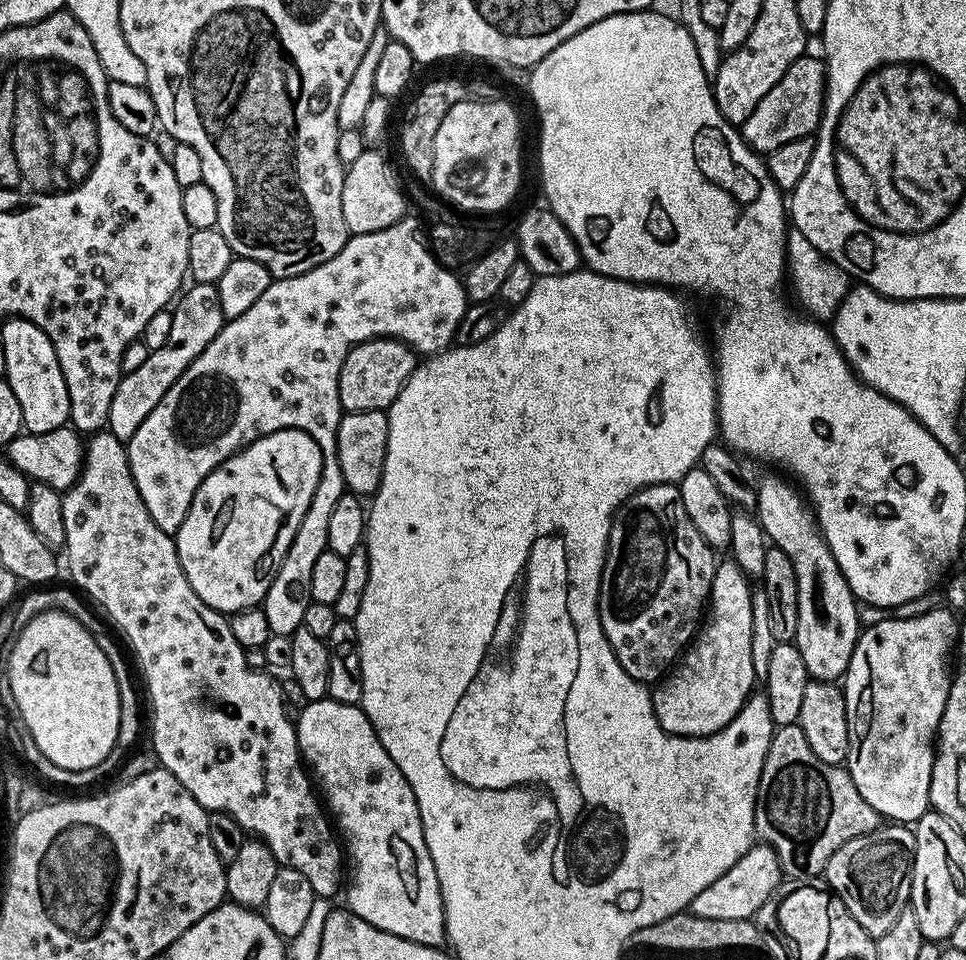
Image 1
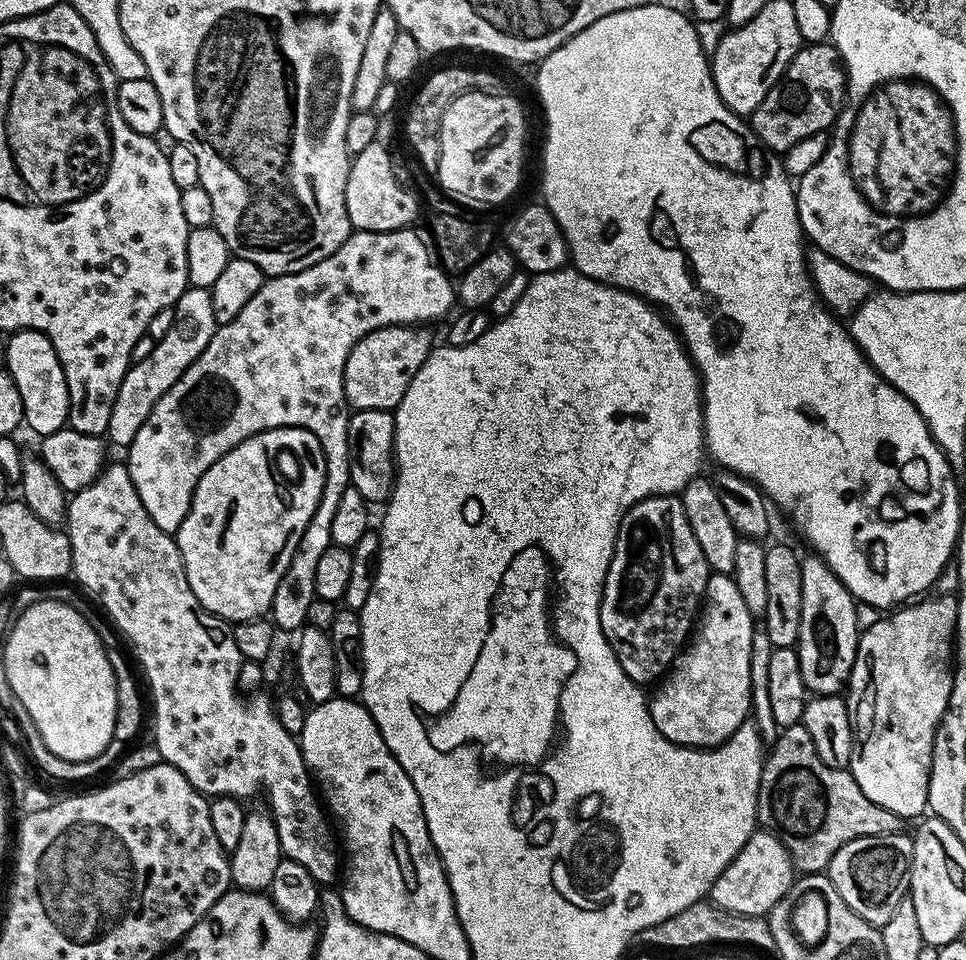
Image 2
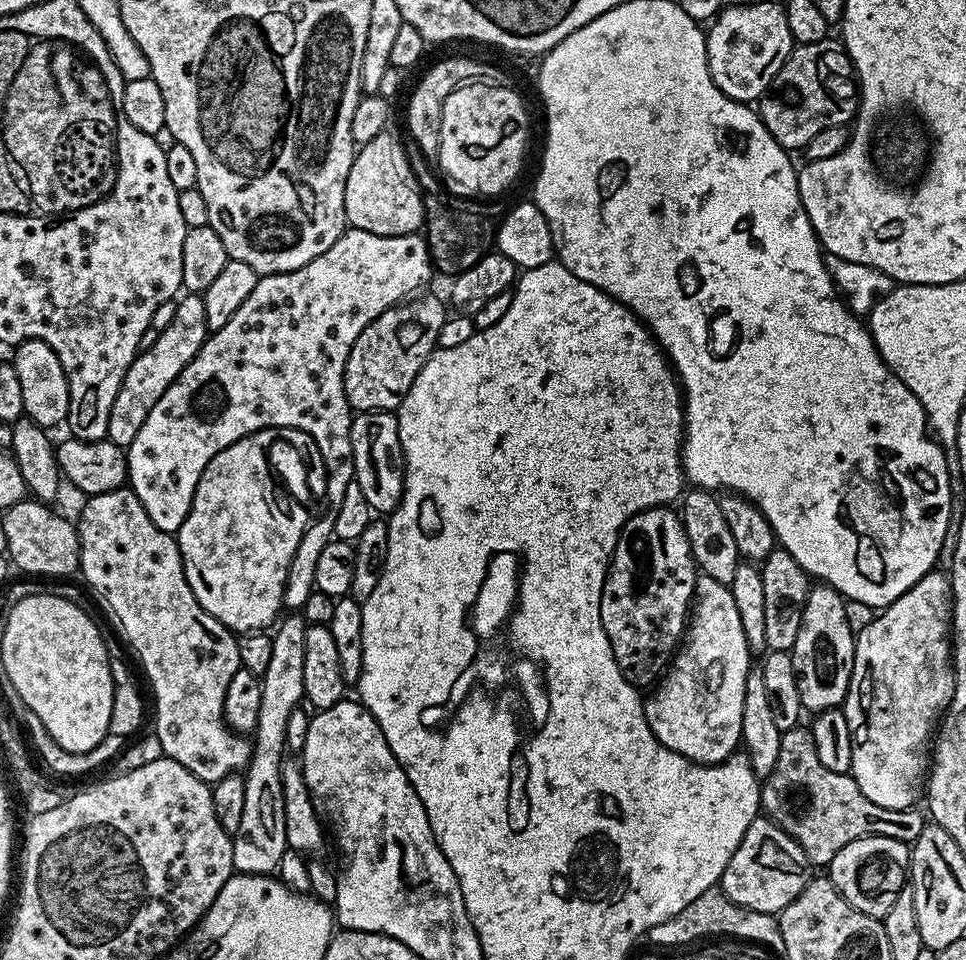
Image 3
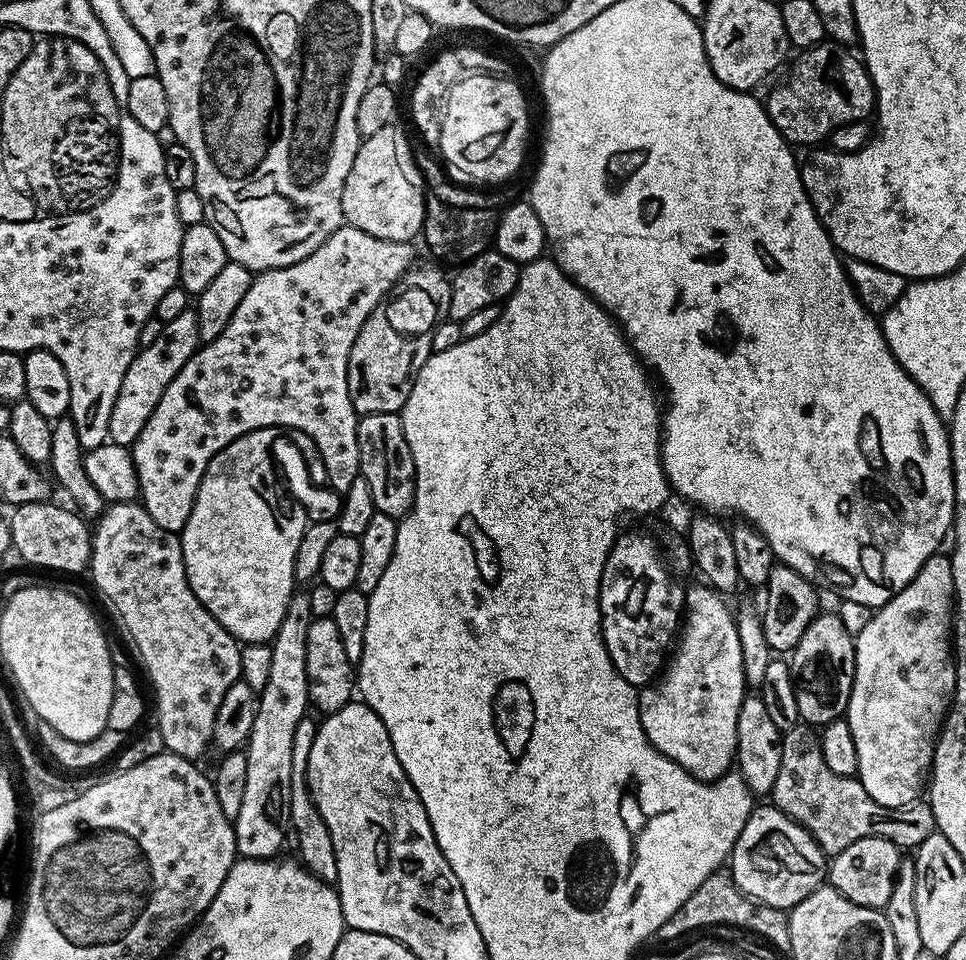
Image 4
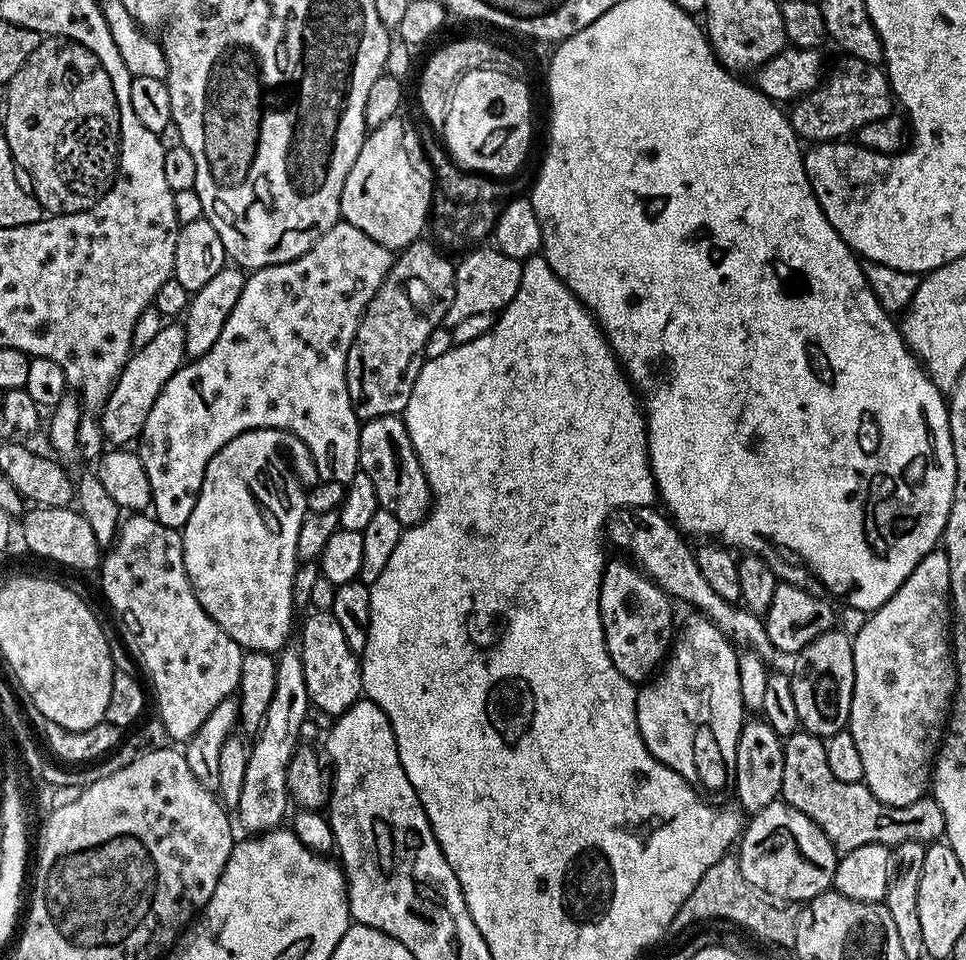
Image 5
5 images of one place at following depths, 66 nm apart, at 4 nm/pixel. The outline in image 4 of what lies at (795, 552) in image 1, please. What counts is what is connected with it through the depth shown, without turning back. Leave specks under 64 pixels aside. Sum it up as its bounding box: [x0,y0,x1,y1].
[790,611,856,726]

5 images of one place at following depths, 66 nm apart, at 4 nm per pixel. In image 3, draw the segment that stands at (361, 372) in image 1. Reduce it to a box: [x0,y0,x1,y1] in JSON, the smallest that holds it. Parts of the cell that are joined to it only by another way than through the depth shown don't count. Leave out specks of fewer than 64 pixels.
[344,296,446,413]

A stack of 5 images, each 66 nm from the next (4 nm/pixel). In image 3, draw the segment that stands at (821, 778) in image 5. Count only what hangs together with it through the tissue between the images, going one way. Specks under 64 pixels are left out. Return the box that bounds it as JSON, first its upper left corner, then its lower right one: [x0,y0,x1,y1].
[760,726,926,865]

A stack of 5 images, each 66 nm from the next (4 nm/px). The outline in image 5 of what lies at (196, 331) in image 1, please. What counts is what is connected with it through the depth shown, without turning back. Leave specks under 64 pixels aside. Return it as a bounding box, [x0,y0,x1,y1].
[98,322,186,446]

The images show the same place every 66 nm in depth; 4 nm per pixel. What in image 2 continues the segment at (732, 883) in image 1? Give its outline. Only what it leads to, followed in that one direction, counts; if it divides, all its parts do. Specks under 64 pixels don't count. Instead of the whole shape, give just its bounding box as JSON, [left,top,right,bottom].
[710,831,798,918]

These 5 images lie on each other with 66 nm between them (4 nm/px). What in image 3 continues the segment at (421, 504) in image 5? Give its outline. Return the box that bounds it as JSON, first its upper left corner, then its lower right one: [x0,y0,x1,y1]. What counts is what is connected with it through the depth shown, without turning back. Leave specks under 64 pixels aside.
[350,412,404,513]

